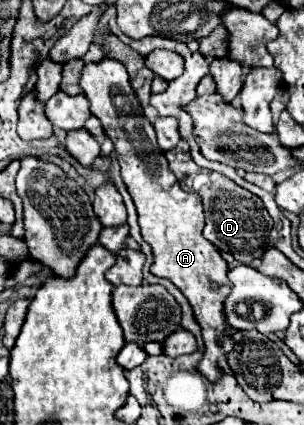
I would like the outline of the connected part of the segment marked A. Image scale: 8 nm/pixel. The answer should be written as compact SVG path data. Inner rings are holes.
M102 58L100 62L86 64L78 84L90 102L92 114L102 122L106 136L112 140L114 154L118 154L120 176L134 200L142 238L150 244L154 254L150 272L154 276L168 278L186 296L194 318L202 328L206 350L196 370L200 370L208 382L218 382L222 370L226 368L226 358L234 346L234 338L224 314L224 298L232 286L228 286L226 276L228 264L220 258L216 246L202 236L202 200L198 194L184 192L176 176L168 170L166 156L156 144L154 126L144 116L140 100L130 86L130 76L120 62L114 58ZM212 284L218 284L218 288L212 288Z

